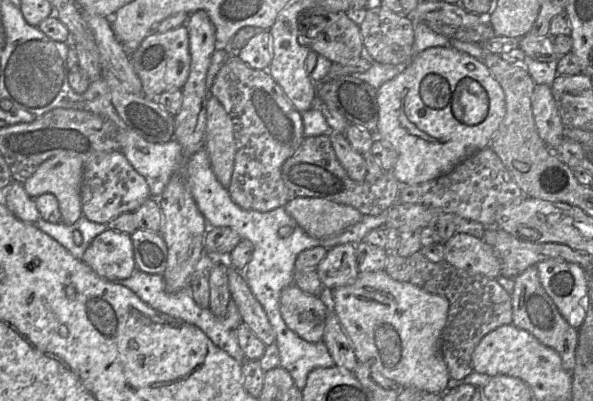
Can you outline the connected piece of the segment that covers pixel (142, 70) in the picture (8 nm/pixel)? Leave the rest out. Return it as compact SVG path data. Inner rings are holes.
M186 25L163 33L151 32L130 54L130 60L142 82L144 95L157 98L165 91L182 89L188 79L191 63L189 34Z

